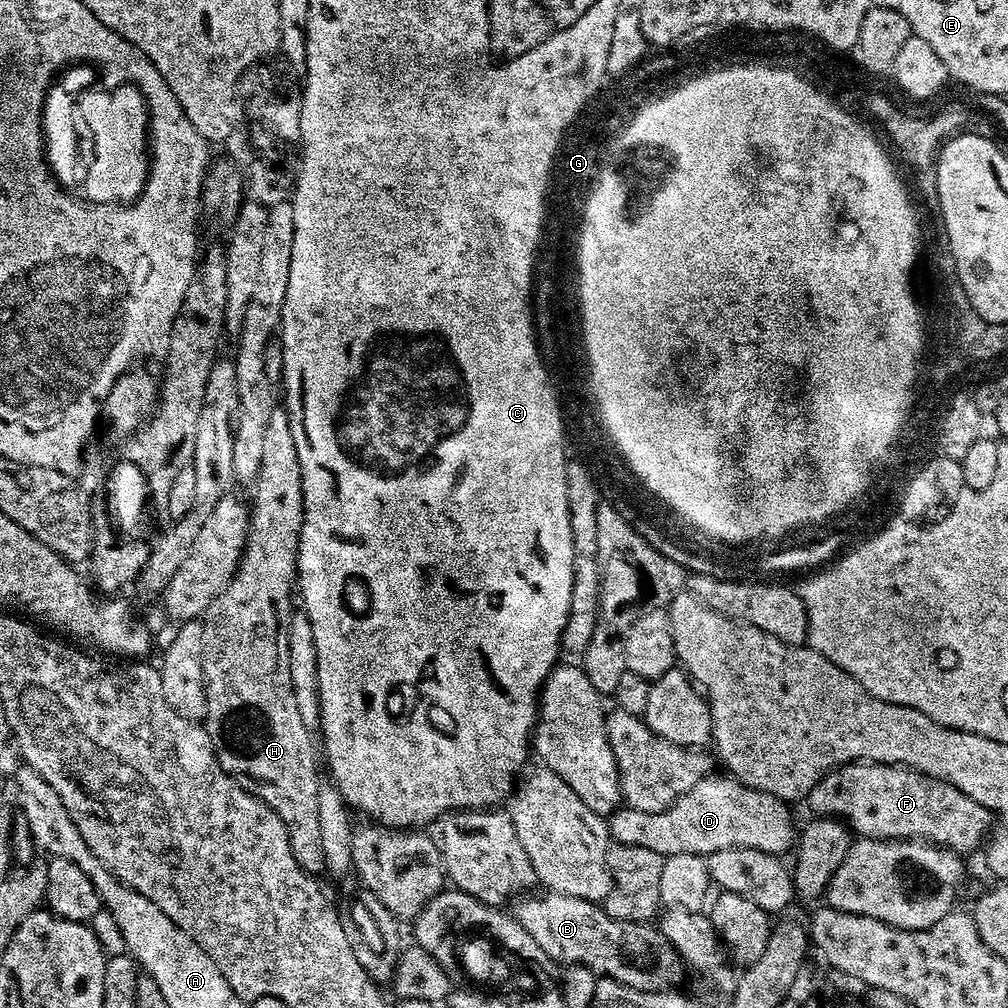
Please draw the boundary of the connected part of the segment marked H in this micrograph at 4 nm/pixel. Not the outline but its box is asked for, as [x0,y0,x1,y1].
[202,406,325,874]

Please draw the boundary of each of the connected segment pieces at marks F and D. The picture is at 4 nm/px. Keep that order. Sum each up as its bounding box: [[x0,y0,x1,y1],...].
[[806,764,994,854],[607,775,798,858]]

